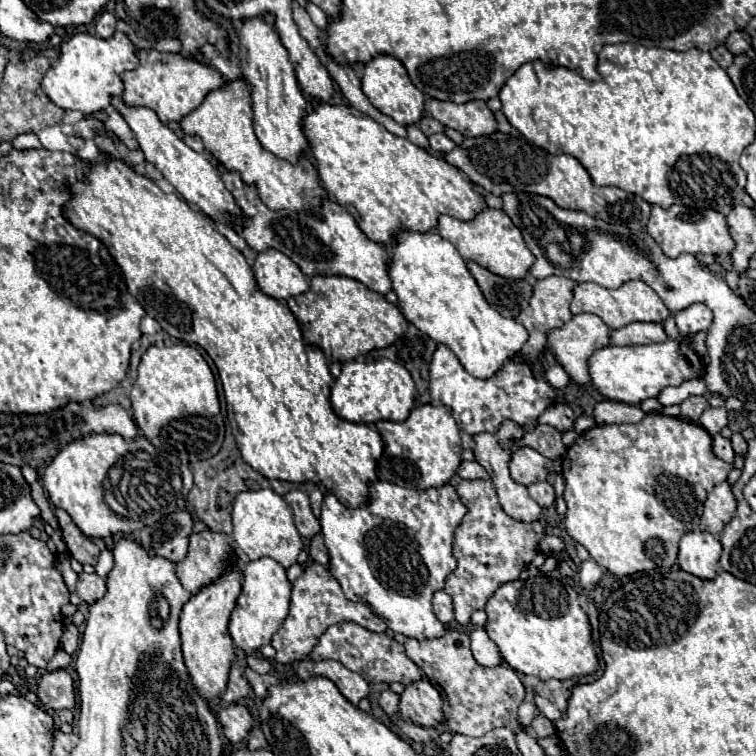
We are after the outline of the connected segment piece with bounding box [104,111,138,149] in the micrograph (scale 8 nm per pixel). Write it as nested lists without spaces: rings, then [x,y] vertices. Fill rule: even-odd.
[[[110,111],[108,113],[108,119],[104,121],[104,127],[106,131],[112,131],[120,137],[120,141],[128,147],[128,149],[138,149],[138,141],[134,139],[134,133],[130,131],[128,123],[124,121],[124,117],[118,113],[118,111]]]

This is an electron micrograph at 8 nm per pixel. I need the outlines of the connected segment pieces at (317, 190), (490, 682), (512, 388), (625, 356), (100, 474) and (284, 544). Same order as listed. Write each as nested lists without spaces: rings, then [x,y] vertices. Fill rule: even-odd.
[[[228,79],[224,87],[214,89],[206,95],[202,105],[194,109],[180,121],[180,129],[184,135],[200,137],[204,149],[214,155],[214,159],[228,171],[238,171],[246,185],[254,185],[260,201],[272,209],[288,209],[296,213],[314,213],[318,217],[318,209],[322,201],[328,199],[324,187],[320,185],[318,171],[314,167],[312,151],[300,155],[298,163],[284,161],[274,153],[266,151],[256,133],[254,133],[254,113],[252,113],[252,85],[240,79]]]
[[[446,629],[442,637],[436,639],[406,639],[406,655],[424,671],[434,687],[440,689],[444,697],[444,723],[454,733],[482,737],[494,727],[512,727],[516,723],[518,707],[524,701],[526,689],[512,667],[484,667],[478,665],[470,651],[470,639],[466,633],[456,629]]]
[[[440,345],[430,363],[430,397],[452,409],[460,431],[468,435],[478,435],[484,431],[496,433],[496,429],[506,419],[512,419],[520,427],[532,427],[536,419],[544,413],[544,409],[556,401],[556,391],[546,381],[534,379],[528,365],[516,363],[506,363],[504,369],[498,371],[492,379],[476,379],[460,365],[460,361],[448,347]]]
[[[668,339],[664,343],[628,345],[628,347],[604,347],[598,349],[590,361],[592,385],[612,401],[638,405],[646,399],[658,397],[666,387],[678,387],[684,381],[700,379],[704,375],[704,363],[686,339]]]
[[[90,435],[88,439],[72,441],[66,445],[54,461],[44,469],[42,483],[48,491],[50,501],[64,509],[78,529],[90,539],[106,539],[106,537],[124,537],[140,531],[144,524],[141,521],[127,519],[118,515],[104,503],[104,479],[108,477],[110,467],[128,453],[128,443],[120,435]]]
[[[272,489],[240,493],[234,499],[232,523],[234,523],[234,541],[248,555],[250,561],[256,561],[260,557],[270,557],[270,559],[278,561],[284,569],[288,569],[296,563],[296,559],[304,547],[302,537],[294,525],[292,509]]]

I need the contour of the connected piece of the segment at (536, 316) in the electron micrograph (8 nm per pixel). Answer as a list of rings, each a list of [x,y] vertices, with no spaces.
[[[546,277],[542,281],[534,283],[534,291],[532,291],[532,299],[530,299],[528,307],[516,317],[518,323],[522,323],[530,333],[530,339],[526,341],[526,345],[522,349],[522,353],[530,359],[530,365],[538,365],[546,351],[546,331],[554,329],[554,327],[562,327],[566,321],[572,319],[570,301],[574,297],[574,293],[572,293],[574,287],[576,287],[576,283],[566,277]]]

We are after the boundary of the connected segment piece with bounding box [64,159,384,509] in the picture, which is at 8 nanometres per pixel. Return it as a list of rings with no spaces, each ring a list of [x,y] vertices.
[[[108,159],[106,163],[94,163],[88,177],[84,181],[74,183],[72,187],[74,197],[66,203],[66,217],[68,221],[78,227],[84,229],[86,233],[98,237],[110,251],[110,255],[116,259],[116,263],[120,265],[126,283],[128,283],[128,291],[140,301],[140,305],[146,309],[146,313],[162,325],[162,329],[172,335],[178,337],[180,341],[188,343],[188,345],[200,345],[210,359],[214,361],[214,365],[218,367],[218,375],[222,381],[222,389],[224,389],[224,397],[226,397],[226,409],[228,409],[228,421],[236,439],[236,445],[242,453],[242,459],[260,475],[264,475],[266,479],[280,479],[280,481],[292,481],[292,483],[314,483],[318,487],[322,487],[328,493],[334,493],[338,497],[338,501],[342,501],[342,505],[350,505],[350,509],[354,509],[354,505],[362,505],[362,501],[366,501],[366,493],[370,493],[368,485],[370,481],[378,481],[378,469],[376,469],[376,461],[382,455],[384,449],[384,441],[380,437],[380,433],[376,431],[376,427],[366,425],[366,423],[350,423],[340,419],[332,405],[330,405],[330,371],[328,371],[328,361],[324,357],[324,353],[316,347],[310,347],[304,343],[302,339],[302,331],[296,323],[296,317],[290,313],[290,309],[286,305],[282,305],[280,301],[276,301],[274,297],[264,295],[254,279],[254,273],[250,269],[250,265],[246,263],[244,255],[240,251],[236,251],[228,239],[224,235],[220,235],[214,227],[214,221],[206,215],[202,215],[200,211],[190,209],[190,205],[176,193],[164,193],[160,191],[158,185],[154,185],[148,177],[136,173],[128,163],[120,161],[120,159]]]

